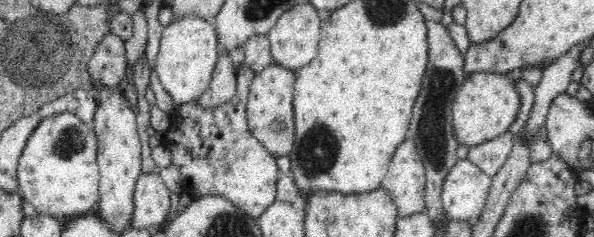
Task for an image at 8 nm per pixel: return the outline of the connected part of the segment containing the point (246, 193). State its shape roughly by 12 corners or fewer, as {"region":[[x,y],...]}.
{"region":[[236,95],[178,106],[162,144],[192,200],[253,218],[276,201],[276,158],[249,130]]}

